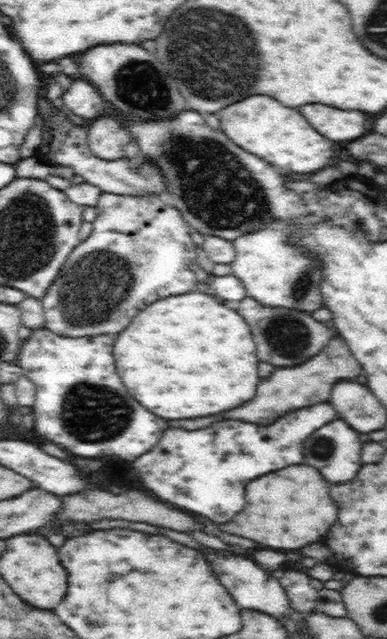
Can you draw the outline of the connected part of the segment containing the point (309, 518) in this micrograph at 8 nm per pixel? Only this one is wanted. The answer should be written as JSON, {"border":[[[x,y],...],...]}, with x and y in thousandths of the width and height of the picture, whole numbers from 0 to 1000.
{"border":[[[783,726],[747,729],[649,751],[633,767],[633,782],[649,792],[638,792],[638,798],[612,808],[612,817],[584,817],[566,829],[649,842],[680,851],[680,858],[752,862],[798,848],[819,848],[845,839],[845,826],[871,814],[871,792],[850,776],[845,754],[814,732]]]}

